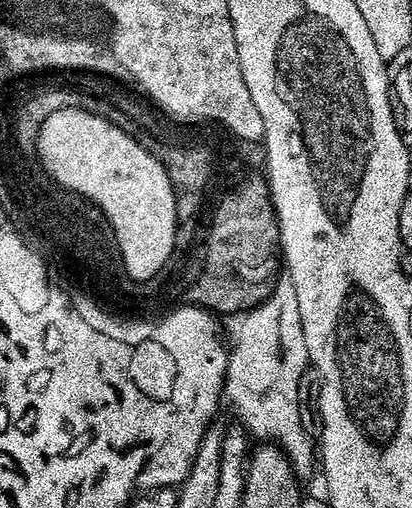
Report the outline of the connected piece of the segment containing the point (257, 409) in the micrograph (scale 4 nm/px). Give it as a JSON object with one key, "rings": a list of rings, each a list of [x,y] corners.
{"rings":[[[284,271],[275,280],[271,293],[267,299],[248,311],[238,331],[236,343],[229,352],[226,365],[226,379],[223,387],[225,400],[234,405],[239,417],[246,423],[245,428],[262,441],[273,441],[282,448],[293,467],[294,476],[299,484],[316,477],[316,445],[313,438],[304,433],[303,420],[299,409],[299,383],[300,377],[308,369],[307,346],[304,340],[303,326],[300,322],[300,309],[297,304],[296,287],[289,272]]]}

